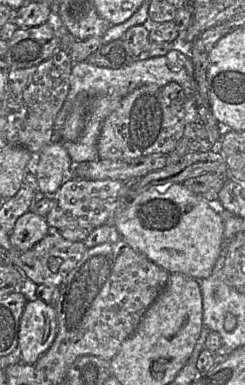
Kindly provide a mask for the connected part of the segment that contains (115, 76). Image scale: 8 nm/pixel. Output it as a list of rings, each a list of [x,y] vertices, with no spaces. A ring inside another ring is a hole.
[[[166,55],[150,57],[144,60],[135,59],[129,65],[119,69],[98,67],[87,61],[74,63],[71,71],[70,90],[55,120],[55,140],[62,142],[74,165],[99,159],[97,140],[101,132],[102,124],[118,107],[121,100],[141,86],[154,84],[163,88],[170,82],[177,82],[183,88],[187,100],[194,97],[194,79],[189,76],[185,66],[179,71],[171,70],[168,66]],[[80,95],[89,97],[84,130],[78,140],[73,142],[62,141],[60,139],[60,130],[71,112],[76,98]]]

